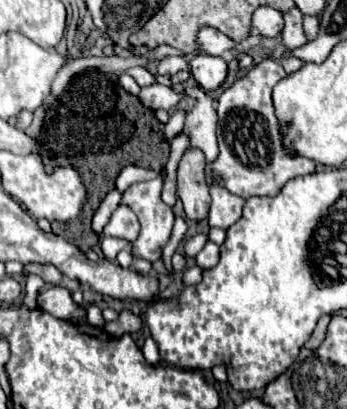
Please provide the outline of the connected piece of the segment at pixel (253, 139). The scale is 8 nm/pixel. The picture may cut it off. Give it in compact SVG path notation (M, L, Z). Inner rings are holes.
M263 60L253 66L247 76L237 80L217 100L219 114L219 158L207 164L207 182L219 182L229 192L251 198L251 196L275 196L289 180L315 172L315 162L303 156L291 158L283 152L279 138L279 124L271 100L273 86L287 74L275 60Z

